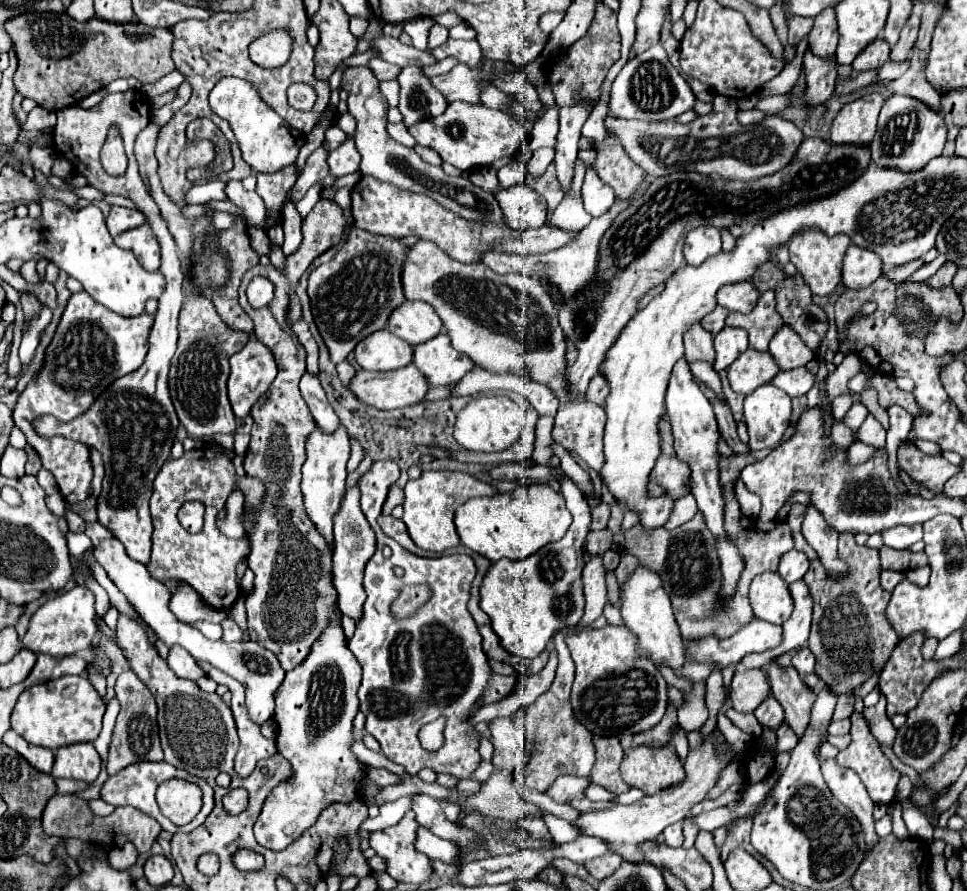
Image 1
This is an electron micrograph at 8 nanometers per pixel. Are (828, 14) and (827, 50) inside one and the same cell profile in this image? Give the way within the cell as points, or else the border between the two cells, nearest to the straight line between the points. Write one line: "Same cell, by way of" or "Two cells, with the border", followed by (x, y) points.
Same cell, by way of (825, 32)

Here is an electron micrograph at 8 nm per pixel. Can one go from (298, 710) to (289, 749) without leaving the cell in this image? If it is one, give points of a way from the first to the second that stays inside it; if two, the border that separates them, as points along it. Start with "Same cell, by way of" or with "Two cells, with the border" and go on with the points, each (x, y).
Same cell, by way of (298, 730)

